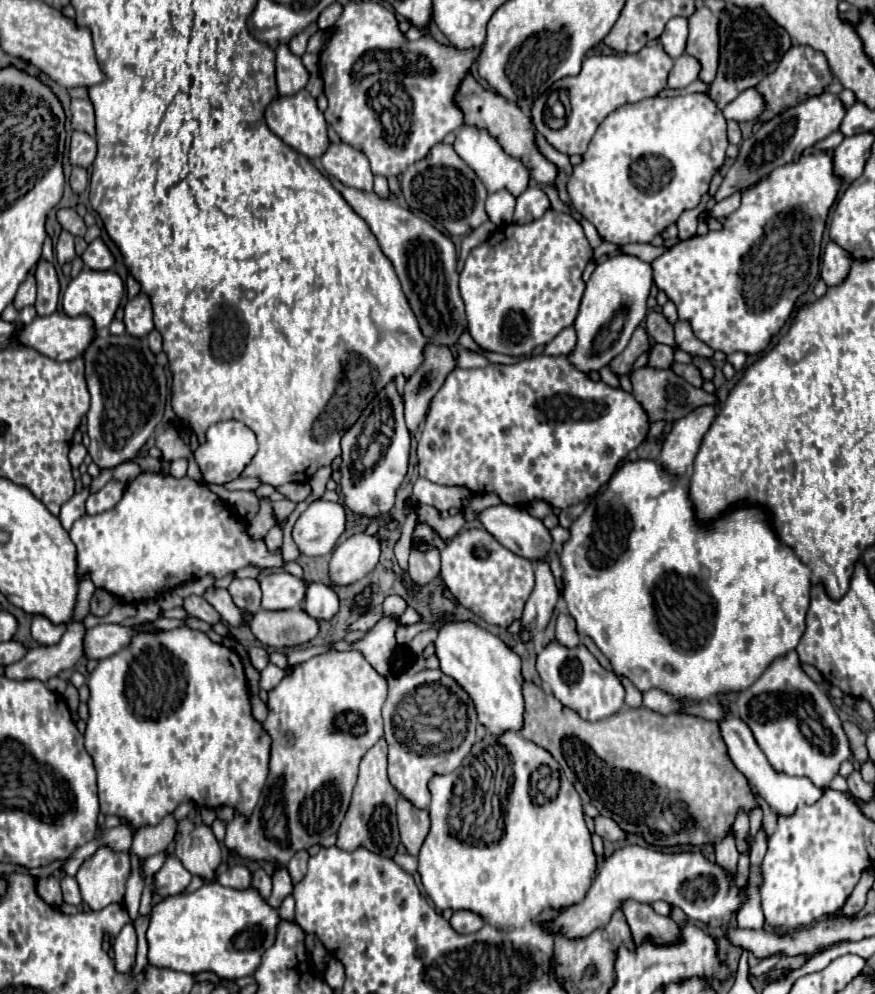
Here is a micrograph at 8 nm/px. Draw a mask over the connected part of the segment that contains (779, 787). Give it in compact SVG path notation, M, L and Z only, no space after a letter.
M731 712L727 714L727 718L721 722L721 734L723 734L723 740L729 748L729 756L733 760L733 764L739 768L739 772L749 780L751 786L755 786L755 790L759 792L759 796L781 816L791 816L795 814L797 810L797 804L799 802L805 802L805 804L813 804L817 802L825 788L817 788L809 778L805 776L789 776L789 774L783 774L783 772L777 772L773 770L773 766L769 764L767 756L763 754L763 750L759 748L759 744L755 744L755 738L751 736L751 730L747 728L747 724L743 724L743 720L739 720L737 716L733 716Z

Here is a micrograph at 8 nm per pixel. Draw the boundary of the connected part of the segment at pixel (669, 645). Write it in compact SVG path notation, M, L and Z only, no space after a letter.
M639 460L639 462L627 462L611 478L609 488L585 508L585 512L573 522L569 530L571 530L571 538L563 544L563 550L559 554L563 566L563 582L565 582L563 600L567 602L567 610L577 622L577 632L581 636L593 638L597 648L611 662L613 670L621 676L627 676L637 690L659 688L671 694L677 702L703 702L721 694L741 692L749 688L775 658L785 656L789 650L793 650L803 636L809 590L811 590L811 580L809 580L811 570L799 560L799 556L791 548L783 546L777 540L769 524L769 516L759 506L739 506L725 512L721 518L709 524L699 524L695 516L695 508L687 494L685 478L667 474L653 460Z

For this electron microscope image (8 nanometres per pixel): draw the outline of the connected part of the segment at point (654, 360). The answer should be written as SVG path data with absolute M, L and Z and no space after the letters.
M653 344L651 350L649 350L647 366L657 368L657 370L667 370L667 368L671 368L673 362L675 362L673 352L675 352L673 346L667 346L667 344Z

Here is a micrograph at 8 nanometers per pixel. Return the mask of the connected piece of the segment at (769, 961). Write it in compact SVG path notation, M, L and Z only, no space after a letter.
M815 952L811 959L806 960L806 955L800 954L794 957L785 956L783 954L775 954L771 958L757 958L753 953L749 953L748 965L749 974L755 977L759 977L767 973L770 969L776 966L776 964L807 964L815 958Z

